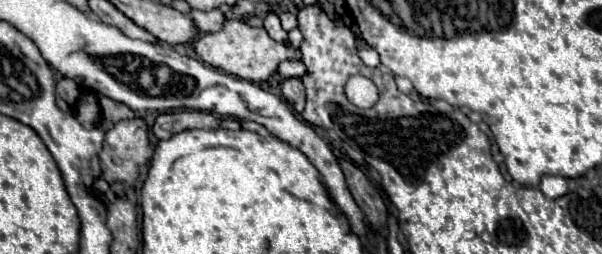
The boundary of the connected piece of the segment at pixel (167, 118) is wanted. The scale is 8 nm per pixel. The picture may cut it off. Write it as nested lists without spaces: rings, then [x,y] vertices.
[[[178,111],[178,113],[162,113],[154,121],[154,135],[158,139],[166,139],[172,133],[186,129],[216,129],[220,127],[218,117],[204,111]]]

